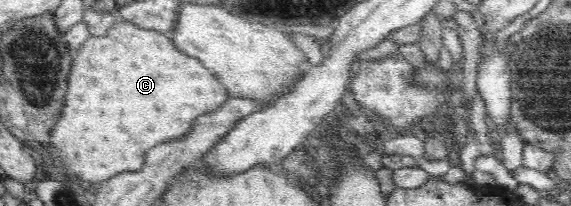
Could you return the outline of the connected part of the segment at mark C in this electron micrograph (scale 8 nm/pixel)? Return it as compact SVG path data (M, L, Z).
M118 19L108 33L103 36L90 36L82 45L77 49L73 56L72 71L70 71L70 79L68 79L68 91L66 91L66 103L62 107L62 115L58 117L58 123L52 127L52 133L49 134L48 144L44 146L49 149L50 157L54 162L52 173L56 173L59 177L67 180L73 180L84 188L88 182L103 182L115 175L127 171L138 171L144 161L144 153L154 147L160 145L164 141L175 140L182 137L192 129L192 123L198 115L208 115L216 109L220 109L222 104L230 99L230 95L226 87L220 83L218 78L199 60L195 57L190 57L182 53L179 49L174 47L172 40L167 34L162 32L142 29L140 26L133 24L130 21Z

